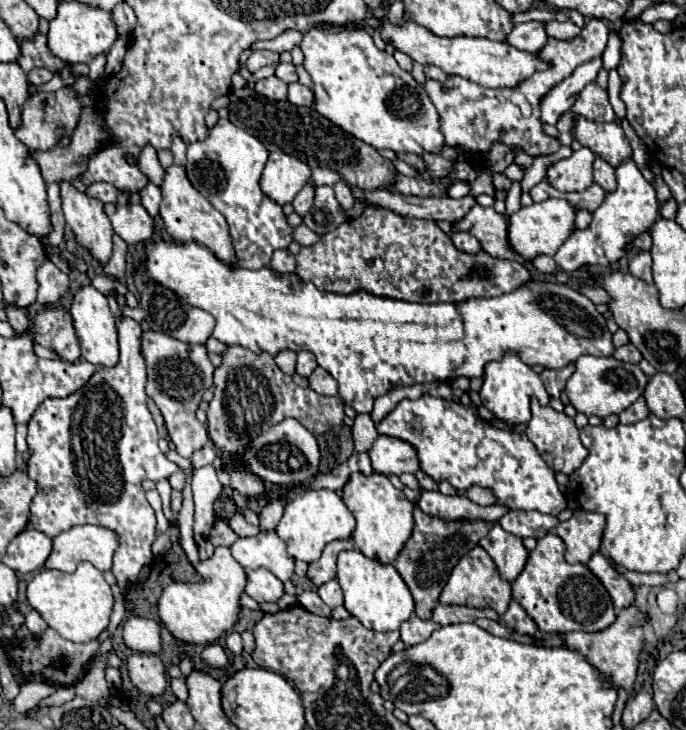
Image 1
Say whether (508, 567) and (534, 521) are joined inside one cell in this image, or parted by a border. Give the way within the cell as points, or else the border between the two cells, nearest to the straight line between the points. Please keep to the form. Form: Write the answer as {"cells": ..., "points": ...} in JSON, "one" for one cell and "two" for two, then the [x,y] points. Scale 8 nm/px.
{"cells":"two","points":[[498,522],[501,525],[501,528],[505,530],[505,532],[509,532],[509,534],[512,534],[513,536],[517,536],[517,538],[522,539]]}

